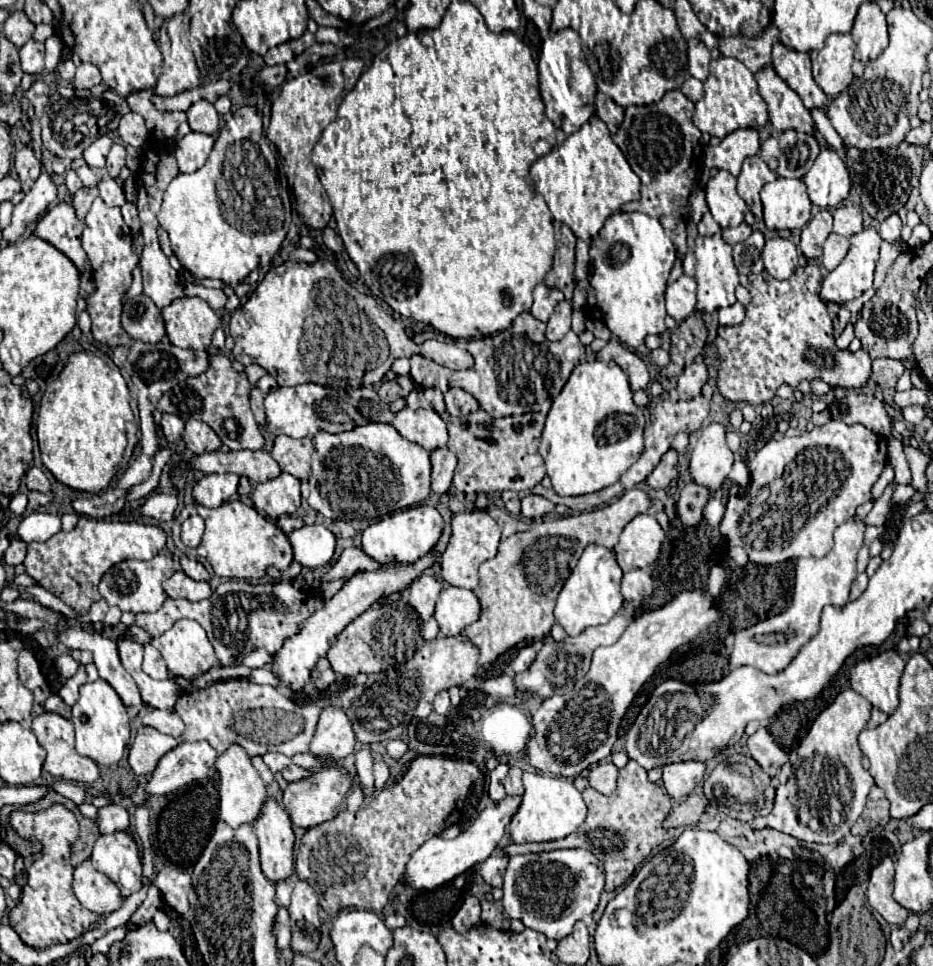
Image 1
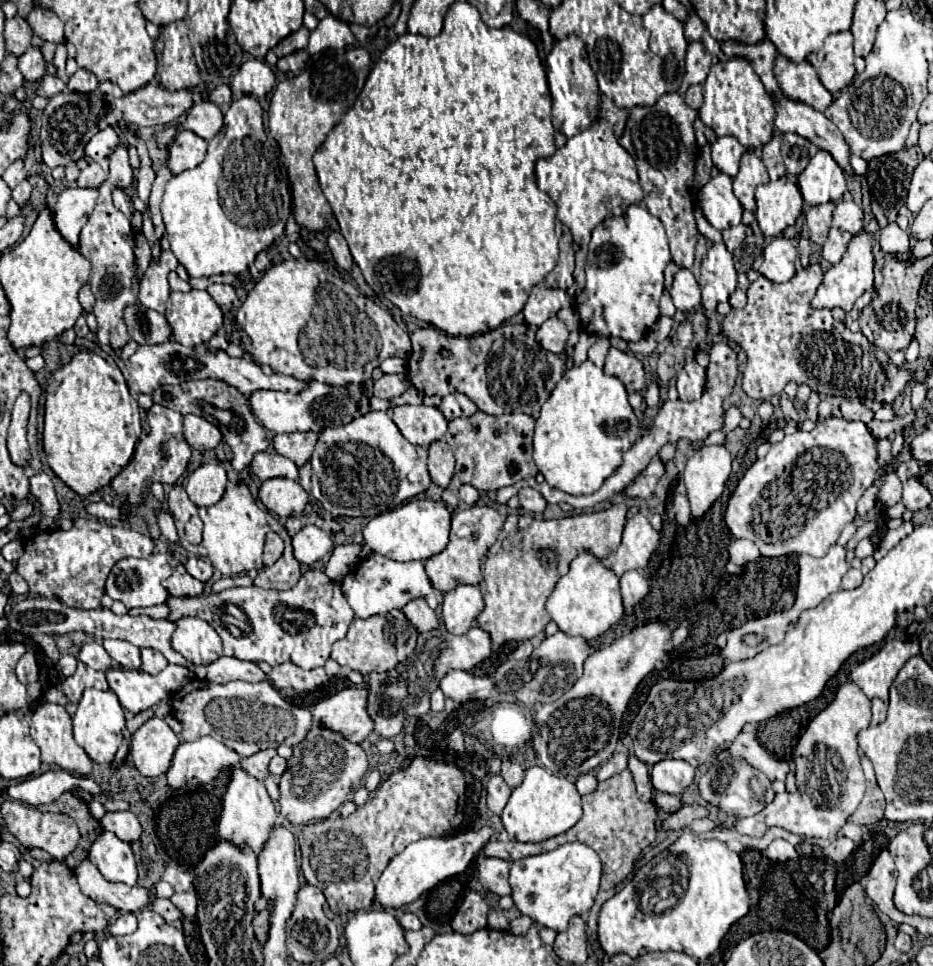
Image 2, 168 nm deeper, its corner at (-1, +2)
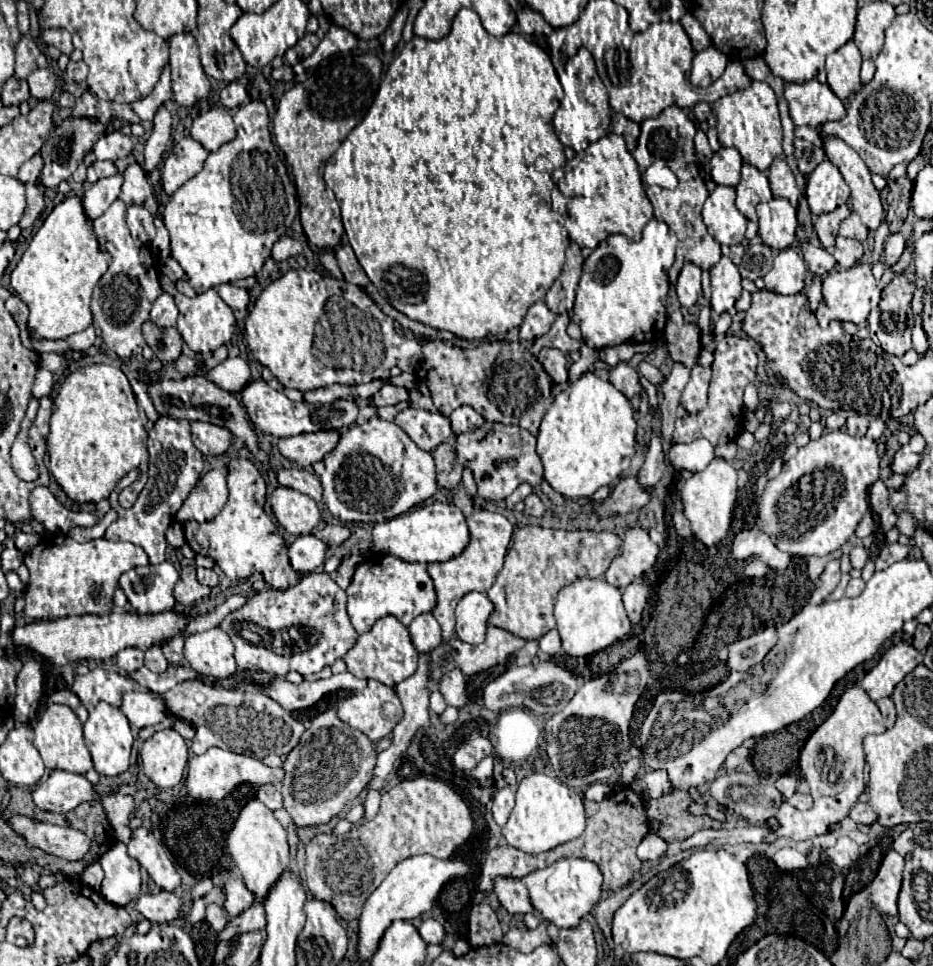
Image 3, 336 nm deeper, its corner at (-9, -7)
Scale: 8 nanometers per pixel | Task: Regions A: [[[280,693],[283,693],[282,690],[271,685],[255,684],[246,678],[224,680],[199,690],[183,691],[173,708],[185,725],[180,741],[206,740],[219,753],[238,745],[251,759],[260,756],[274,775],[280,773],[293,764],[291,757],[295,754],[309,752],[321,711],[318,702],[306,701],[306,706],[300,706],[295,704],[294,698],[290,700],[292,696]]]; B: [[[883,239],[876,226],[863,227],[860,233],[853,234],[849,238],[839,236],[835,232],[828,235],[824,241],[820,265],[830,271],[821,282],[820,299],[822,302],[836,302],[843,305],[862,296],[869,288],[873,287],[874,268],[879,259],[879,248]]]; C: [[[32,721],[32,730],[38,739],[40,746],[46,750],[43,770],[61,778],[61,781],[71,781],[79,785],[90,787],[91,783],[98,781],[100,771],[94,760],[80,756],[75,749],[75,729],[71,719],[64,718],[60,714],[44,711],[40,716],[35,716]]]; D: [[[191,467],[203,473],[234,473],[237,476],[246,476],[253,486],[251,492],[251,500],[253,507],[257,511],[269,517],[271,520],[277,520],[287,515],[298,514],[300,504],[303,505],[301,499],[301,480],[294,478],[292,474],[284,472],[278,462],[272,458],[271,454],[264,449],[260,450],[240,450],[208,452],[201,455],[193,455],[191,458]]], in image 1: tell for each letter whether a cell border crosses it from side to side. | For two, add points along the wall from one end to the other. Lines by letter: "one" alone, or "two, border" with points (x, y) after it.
A: two, border (260, 756), (266, 752), (278, 751), (290, 757)
B: two, border (849, 239), (845, 256), (830, 271)
C: one
D: two, border (283, 471), (266, 481), (253, 484)

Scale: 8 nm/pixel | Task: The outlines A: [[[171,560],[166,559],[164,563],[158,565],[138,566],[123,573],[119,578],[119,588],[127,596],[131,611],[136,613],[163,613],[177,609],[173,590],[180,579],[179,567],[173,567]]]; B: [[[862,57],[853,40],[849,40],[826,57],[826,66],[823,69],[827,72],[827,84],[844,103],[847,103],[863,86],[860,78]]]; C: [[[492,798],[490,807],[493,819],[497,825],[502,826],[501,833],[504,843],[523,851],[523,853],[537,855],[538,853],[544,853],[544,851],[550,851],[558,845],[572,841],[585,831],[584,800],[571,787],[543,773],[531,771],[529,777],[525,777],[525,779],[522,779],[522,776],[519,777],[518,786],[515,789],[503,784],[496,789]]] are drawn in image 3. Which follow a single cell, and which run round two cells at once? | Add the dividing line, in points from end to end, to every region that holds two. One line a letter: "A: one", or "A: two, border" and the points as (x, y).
A: one
B: one
C: two, border (515, 789), (513, 808), (508, 819), (501, 825)

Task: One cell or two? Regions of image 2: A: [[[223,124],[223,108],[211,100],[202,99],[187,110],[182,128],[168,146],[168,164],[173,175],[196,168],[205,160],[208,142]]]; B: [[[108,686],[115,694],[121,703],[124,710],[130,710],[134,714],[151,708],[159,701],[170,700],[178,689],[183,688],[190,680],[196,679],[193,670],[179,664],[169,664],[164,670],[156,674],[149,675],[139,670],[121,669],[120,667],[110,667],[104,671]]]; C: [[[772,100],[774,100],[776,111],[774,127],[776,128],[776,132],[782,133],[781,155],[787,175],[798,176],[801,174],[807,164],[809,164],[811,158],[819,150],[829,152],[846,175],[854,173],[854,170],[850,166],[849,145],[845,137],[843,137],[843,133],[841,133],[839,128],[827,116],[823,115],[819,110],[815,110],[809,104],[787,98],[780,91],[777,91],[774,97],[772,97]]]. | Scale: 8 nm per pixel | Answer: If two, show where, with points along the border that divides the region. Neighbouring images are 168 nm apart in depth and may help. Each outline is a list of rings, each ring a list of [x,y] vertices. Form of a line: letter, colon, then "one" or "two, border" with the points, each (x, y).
A: two, border (182, 128), (194, 131), (207, 142)
B: one
C: two, border (782, 134), (786, 132), (796, 133), (808, 139), (820, 149)

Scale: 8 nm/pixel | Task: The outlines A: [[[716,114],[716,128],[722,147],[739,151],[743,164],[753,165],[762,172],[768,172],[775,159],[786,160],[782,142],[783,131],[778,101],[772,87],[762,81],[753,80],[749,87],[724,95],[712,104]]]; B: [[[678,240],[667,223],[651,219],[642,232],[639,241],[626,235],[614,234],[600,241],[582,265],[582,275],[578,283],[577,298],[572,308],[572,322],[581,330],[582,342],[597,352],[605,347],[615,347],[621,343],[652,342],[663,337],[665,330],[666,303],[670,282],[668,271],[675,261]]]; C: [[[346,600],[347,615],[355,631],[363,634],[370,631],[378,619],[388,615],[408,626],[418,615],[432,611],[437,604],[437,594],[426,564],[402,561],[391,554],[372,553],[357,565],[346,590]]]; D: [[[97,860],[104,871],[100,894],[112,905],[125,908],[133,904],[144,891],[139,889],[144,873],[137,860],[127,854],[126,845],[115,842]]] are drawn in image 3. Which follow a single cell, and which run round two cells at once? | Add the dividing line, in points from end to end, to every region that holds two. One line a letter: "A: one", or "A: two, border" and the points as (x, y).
A: one
B: one
C: one
D: one

